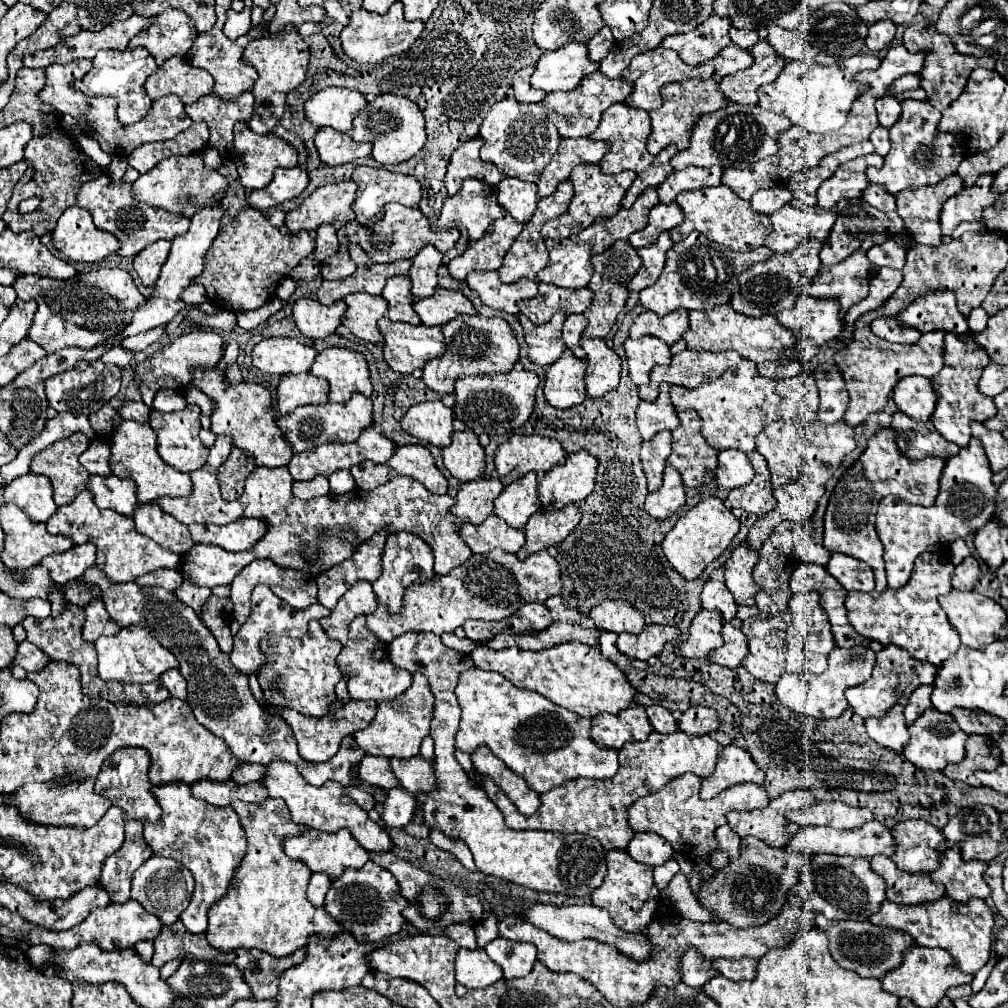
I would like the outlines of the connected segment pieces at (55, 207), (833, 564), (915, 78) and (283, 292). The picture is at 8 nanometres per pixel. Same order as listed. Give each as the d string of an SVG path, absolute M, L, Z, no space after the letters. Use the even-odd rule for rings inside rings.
M50 133L46 137L38 137L32 139L26 145L26 157L24 161L28 163L28 169L24 173L24 177L16 183L16 189L8 201L8 209L4 213L4 223L8 229L12 229L14 233L22 233L22 231L32 231L38 237L50 233L58 221L58 217L72 205L76 205L76 193L78 189L86 183L92 181L98 175L104 175L106 171L96 165L88 155L84 155L82 149L74 149L74 143L70 141L70 137L66 137L66 133ZM28 197L40 197L40 209L28 215L20 215L18 213L18 203L28 199Z
M832 553L826 569L840 581L846 591L870 593L874 589L874 571L860 559L842 553Z
M906 75L906 77L900 77L900 79L894 81L894 85L890 89L890 95L900 97L904 91L918 89L918 87L920 87L920 75Z
M284 279L282 285L278 287L278 293L276 293L276 295L278 295L282 301L286 301L286 299L294 293L294 289L296 289L298 283L300 283L300 281L296 281L296 279Z

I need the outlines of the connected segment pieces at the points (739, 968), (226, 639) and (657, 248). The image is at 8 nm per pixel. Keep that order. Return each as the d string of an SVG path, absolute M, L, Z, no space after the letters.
M716 959L712 963L724 977L732 981L756 977L756 967L758 967L756 959Z
M212 595L200 617L200 621L210 629L210 633L214 635L214 639L218 641L218 645L224 653L230 653L230 649L232 649L232 635L230 635L230 627L228 627L230 613L232 613L232 601L228 597L220 599L220 597Z
M664 231L654 245L638 249L642 267L638 269L634 279L628 283L628 291L642 291L642 289L650 287L660 277L660 273L664 269L664 261L666 261L666 251L672 245L674 245L674 241L670 239L670 233Z

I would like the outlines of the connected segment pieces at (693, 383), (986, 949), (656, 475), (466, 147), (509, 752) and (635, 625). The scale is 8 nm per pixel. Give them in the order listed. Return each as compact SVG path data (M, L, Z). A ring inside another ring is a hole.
M682 351L672 357L668 367L656 367L650 373L652 383L638 387L638 397L642 401L656 401L658 385L664 381L668 385L682 385L686 389L696 389L702 383L718 379L722 373L732 369L742 361L738 351L722 351L722 353L698 353L698 351Z
M944 895L932 903L920 905L900 905L892 901L884 901L880 911L870 917L872 925L900 929L910 933L918 945L922 947L940 947L946 949L958 963L964 973L980 971L990 959L990 945L992 945L992 927L994 915L982 899L970 899L970 903L958 903Z
M670 431L656 433L650 441L642 443L640 463L648 481L648 491L656 491L662 485L662 473L666 467L666 457L672 453L672 435Z
M476 137L472 141L466 141L452 153L448 171L444 177L448 195L458 193L462 189L462 181L468 177L486 181L488 185L498 185L498 181L504 179L504 173L500 173L494 163L480 159L480 155L478 155L480 147L482 147L482 137Z
M472 667L460 675L460 683L456 687L456 695L462 707L462 719L460 729L456 735L456 747L472 753L480 745L488 745L492 753L506 763L508 769L522 775L530 789L536 793L546 793L552 787L564 785L566 781L588 777L588 779L610 779L616 775L618 769L618 751L616 749L598 749L598 745L590 739L590 725L592 719L580 717L550 699L538 695L536 691L526 691L514 687L510 681L506 681L502 675L494 671L484 671L478 667Z
M604 601L598 607L594 607L590 613L590 619L596 623L598 629L612 631L612 633L630 633L638 635L644 629L644 615L636 611L626 601Z

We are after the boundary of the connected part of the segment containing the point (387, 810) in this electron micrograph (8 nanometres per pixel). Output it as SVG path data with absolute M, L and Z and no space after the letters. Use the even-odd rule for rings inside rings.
M390 789L382 805L382 821L386 827L404 827L414 817L414 795L406 789Z

